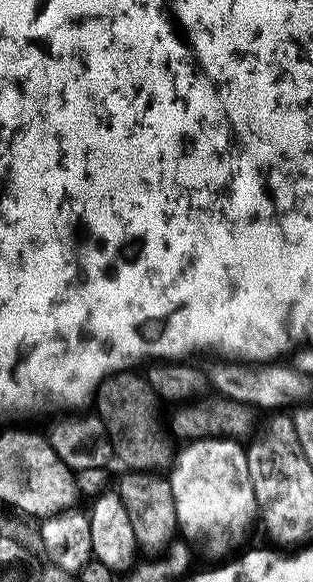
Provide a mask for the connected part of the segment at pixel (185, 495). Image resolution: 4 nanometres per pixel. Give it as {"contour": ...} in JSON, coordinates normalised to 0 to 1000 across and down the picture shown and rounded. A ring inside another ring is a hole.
{"contour":[[[716,749],[642,751],[629,758],[594,759],[585,773],[556,780],[540,825],[559,900],[588,924],[623,931],[671,923],[661,930],[668,938],[712,943],[799,905],[802,893],[818,893],[821,869],[808,823],[796,823],[789,773],[764,761]]]}

